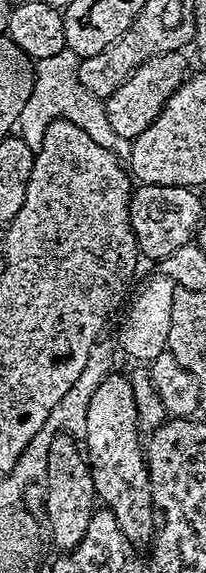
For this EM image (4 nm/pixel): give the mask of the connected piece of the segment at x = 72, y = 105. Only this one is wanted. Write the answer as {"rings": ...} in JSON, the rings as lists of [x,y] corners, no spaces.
{"rings":[[[65,49],[56,56],[45,57],[36,62],[35,81],[33,93],[26,101],[17,129],[20,135],[31,150],[38,150],[44,141],[45,133],[53,121],[67,119],[97,141],[99,145],[105,146],[115,155],[125,157],[130,154],[131,144],[117,133],[109,123],[108,113],[104,100],[99,99],[95,94],[89,93],[79,81],[79,55],[72,50]]]}

